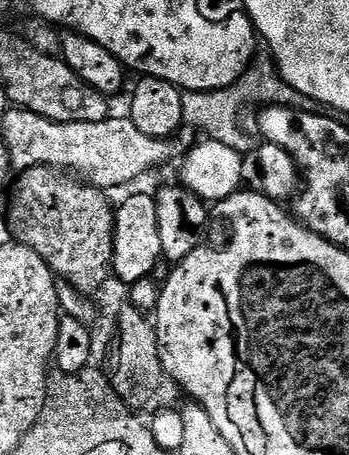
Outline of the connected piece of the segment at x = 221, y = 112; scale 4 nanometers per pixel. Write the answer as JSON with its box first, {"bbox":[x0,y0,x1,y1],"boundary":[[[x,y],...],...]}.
{"bbox":[181,58,333,153],"boundary":[[[253,58],[248,68],[234,81],[234,85],[223,87],[217,91],[184,91],[181,97],[182,117],[189,128],[197,129],[203,136],[218,141],[222,145],[230,145],[230,149],[241,153],[253,150],[254,142],[240,128],[240,114],[247,107],[263,109],[266,107],[289,107],[295,111],[315,111],[318,117],[333,117],[332,108],[316,103],[310,97],[298,93],[280,76],[280,68],[271,58]]]}

